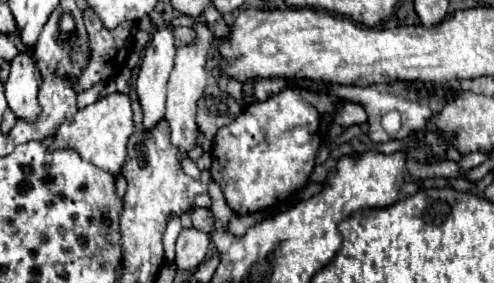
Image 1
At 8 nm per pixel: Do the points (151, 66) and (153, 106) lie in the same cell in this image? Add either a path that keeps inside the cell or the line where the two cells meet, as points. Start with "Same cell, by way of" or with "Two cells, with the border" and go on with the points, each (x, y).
Same cell, by way of (150, 86)

